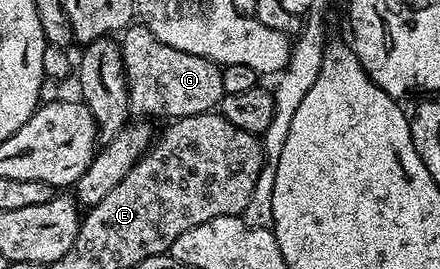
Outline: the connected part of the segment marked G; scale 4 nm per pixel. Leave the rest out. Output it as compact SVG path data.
M141 21L131 22L125 31L121 32L120 42L124 69L126 70L126 84L130 86L130 109L135 116L150 117L155 115L161 121L173 121L202 115L205 111L214 111L222 102L222 67L210 59L193 55L187 51L176 49L174 45L164 45L152 29L148 29Z

